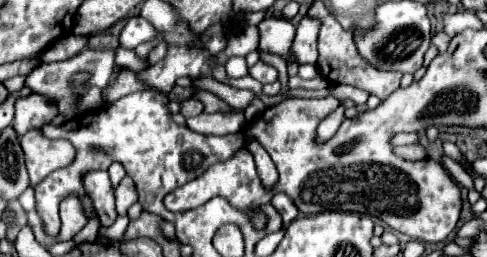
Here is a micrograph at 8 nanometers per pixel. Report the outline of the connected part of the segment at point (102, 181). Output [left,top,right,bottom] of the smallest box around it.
[84,172,116,228]

